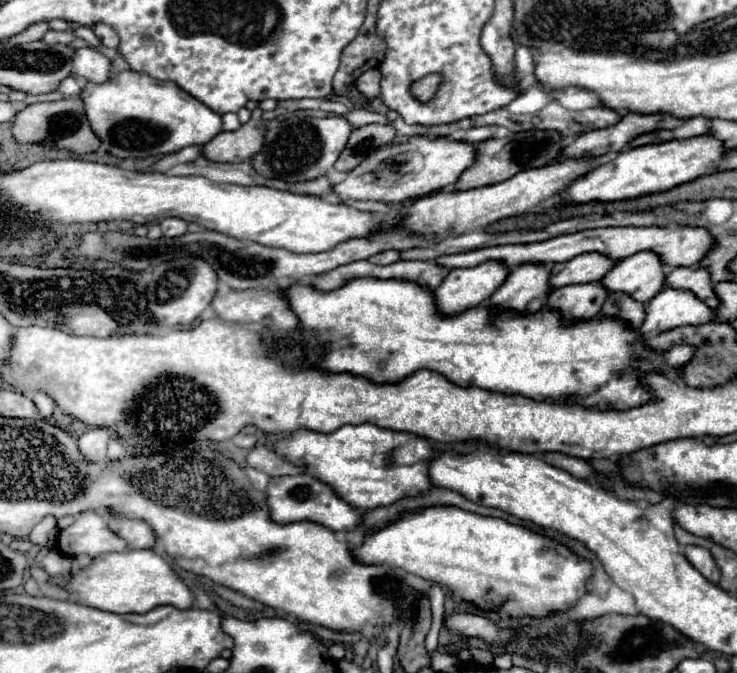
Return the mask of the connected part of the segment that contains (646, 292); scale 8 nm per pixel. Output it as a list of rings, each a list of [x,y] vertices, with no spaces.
[[[644,250],[620,260],[604,278],[610,292],[626,292],[638,302],[650,302],[666,284],[664,262],[658,254]]]

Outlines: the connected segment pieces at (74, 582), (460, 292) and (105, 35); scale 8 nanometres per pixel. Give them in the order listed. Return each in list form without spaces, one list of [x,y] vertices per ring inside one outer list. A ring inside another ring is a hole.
[[[126,550],[118,554],[104,554],[102,558],[94,558],[86,570],[72,576],[68,584],[58,578],[54,578],[54,582],[62,584],[70,592],[74,602],[114,614],[144,614],[154,610],[156,606],[166,604],[188,610],[196,604],[196,596],[190,586],[186,586],[174,572],[172,564],[158,556],[154,550]]]
[[[488,260],[472,268],[454,268],[446,282],[434,290],[438,310],[442,314],[460,314],[462,310],[480,306],[504,284],[510,270],[504,262]]]
[[[100,22],[100,24],[94,24],[94,32],[96,32],[98,40],[100,40],[106,48],[118,48],[120,38],[118,38],[118,34],[116,34],[116,30],[114,30],[112,26]]]

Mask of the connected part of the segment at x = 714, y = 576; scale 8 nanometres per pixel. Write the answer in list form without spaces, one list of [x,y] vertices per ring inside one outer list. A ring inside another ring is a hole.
[[[686,546],[684,550],[684,556],[688,558],[688,562],[704,576],[708,578],[710,582],[718,584],[720,580],[720,568],[714,560],[714,556],[710,554],[708,548],[702,548],[702,546]]]

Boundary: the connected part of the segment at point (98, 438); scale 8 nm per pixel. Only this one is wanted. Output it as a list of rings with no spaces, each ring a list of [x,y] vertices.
[[[92,428],[88,432],[84,432],[78,438],[78,448],[82,450],[82,454],[86,454],[86,458],[90,458],[92,462],[100,462],[106,458],[106,446],[110,440],[110,430],[108,428]]]

